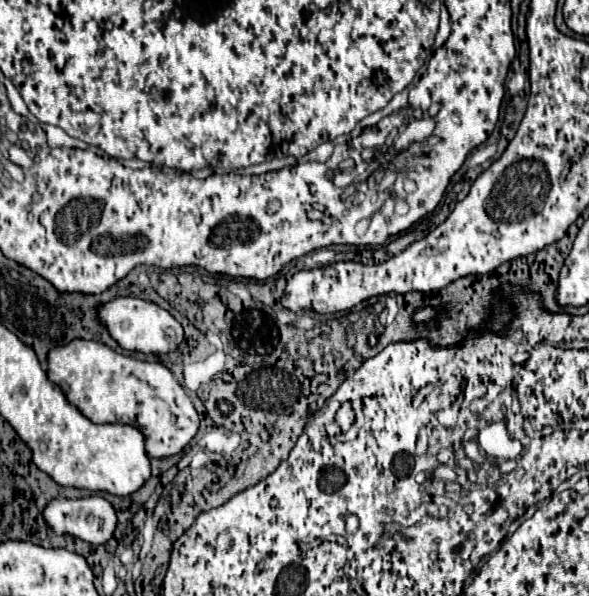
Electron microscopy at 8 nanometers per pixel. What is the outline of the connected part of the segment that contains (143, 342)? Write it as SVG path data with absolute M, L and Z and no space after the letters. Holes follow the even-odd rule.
M118 297L104 305L100 309L100 319L108 327L110 335L120 343L122 349L126 351L140 351L140 353L170 353L174 351L182 341L184 341L184 331L182 325L162 307L158 307L152 301L144 301L138 297ZM172 327L176 329L176 339L168 341L164 331Z

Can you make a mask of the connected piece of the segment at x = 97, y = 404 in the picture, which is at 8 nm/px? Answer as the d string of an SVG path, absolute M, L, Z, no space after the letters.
M78 339L52 349L48 355L48 379L56 383L66 399L90 421L128 423L138 427L146 437L146 451L150 457L180 453L196 435L200 425L190 397L170 369L162 363L146 363L116 353L98 341Z

